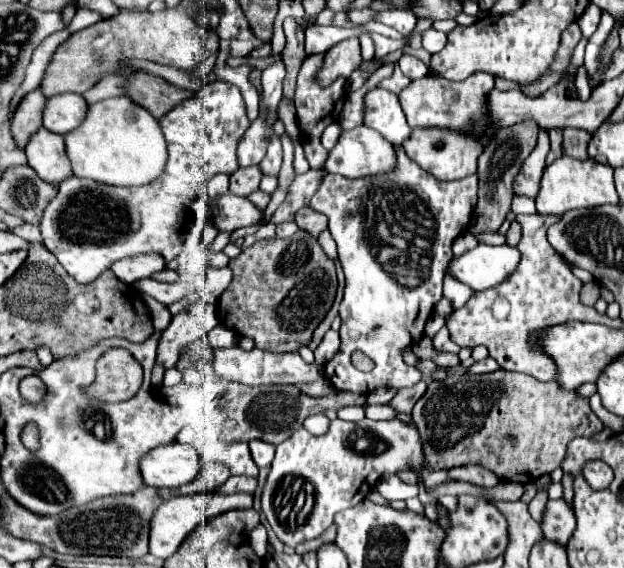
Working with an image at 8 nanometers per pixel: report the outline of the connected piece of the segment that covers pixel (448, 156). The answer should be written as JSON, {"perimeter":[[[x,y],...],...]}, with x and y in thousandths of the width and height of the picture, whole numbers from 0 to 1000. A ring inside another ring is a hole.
{"perimeter":[[[660,231],[654,252],[647,252],[651,273],[670,287],[679,301],[699,308],[699,315],[744,315],[763,305],[763,280],[776,259],[753,238],[731,238],[731,231]]]}

